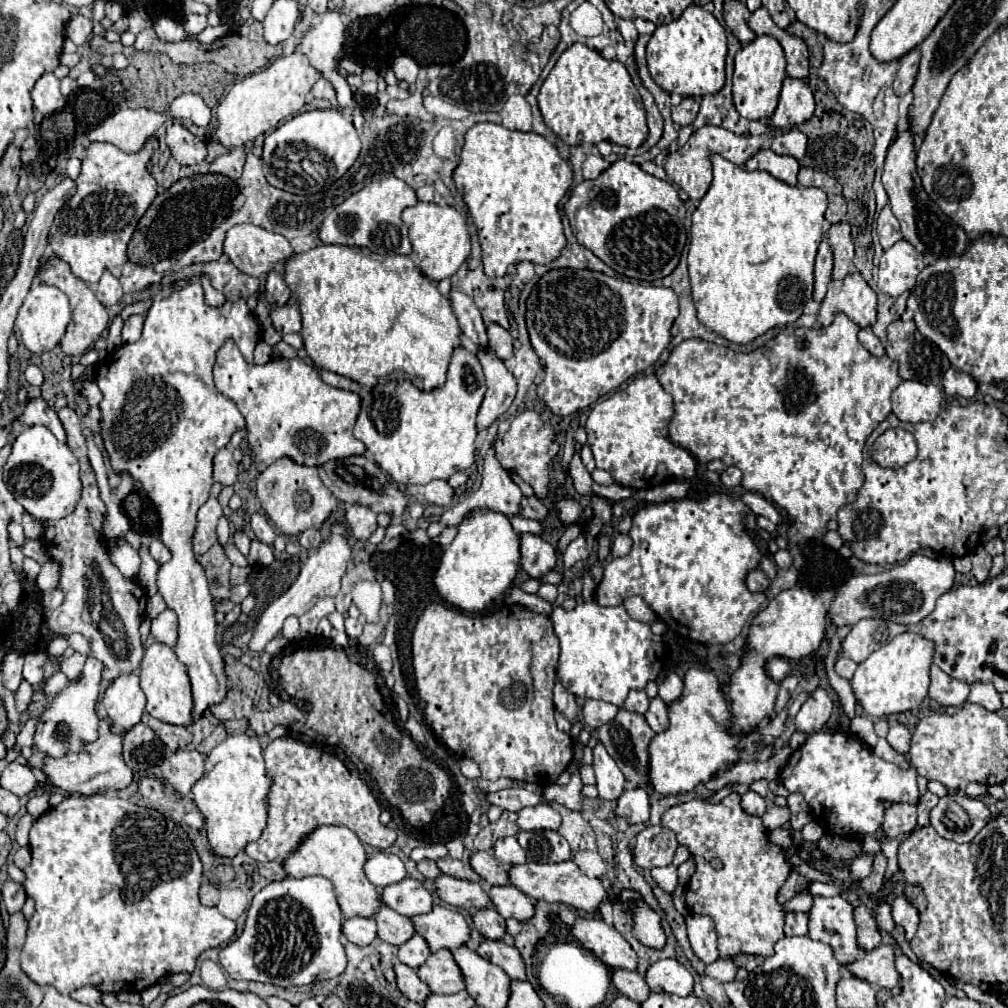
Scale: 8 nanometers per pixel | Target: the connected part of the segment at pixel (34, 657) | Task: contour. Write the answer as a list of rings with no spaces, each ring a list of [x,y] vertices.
[[[30,653],[30,655],[26,655],[24,679],[32,687],[36,687],[44,679],[44,653]]]

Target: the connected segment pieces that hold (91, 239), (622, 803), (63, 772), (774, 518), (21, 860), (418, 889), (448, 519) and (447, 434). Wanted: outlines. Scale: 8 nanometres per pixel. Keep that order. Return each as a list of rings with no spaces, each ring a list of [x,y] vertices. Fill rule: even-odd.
[[[150,139],[150,147],[138,153],[122,153],[110,143],[88,145],[88,157],[82,161],[82,171],[76,179],[76,193],[56,213],[48,235],[54,255],[66,261],[78,279],[90,283],[90,277],[102,277],[104,271],[120,277],[128,261],[126,247],[132,233],[156,197],[156,181],[146,171],[146,163],[156,147],[156,139]]]
[[[628,789],[628,791],[624,791],[618,799],[616,815],[626,819],[630,825],[648,823],[650,805],[648,805],[646,789]]]
[[[108,719],[100,721],[100,737],[98,741],[86,745],[86,753],[66,755],[62,759],[46,757],[44,771],[50,777],[54,787],[68,791],[68,793],[80,793],[80,795],[92,795],[104,789],[122,789],[132,783],[132,771],[122,759],[122,737],[110,733]]]
[[[746,491],[746,493],[742,495],[742,501],[752,509],[754,515],[768,517],[768,519],[770,519],[772,523],[776,523],[776,525],[782,523],[782,517],[780,517],[780,513],[776,511],[776,507],[774,507],[770,501],[766,501],[764,497],[760,497],[758,493],[750,493],[750,491]]]
[[[29,846],[18,849],[13,857],[14,864],[24,870],[31,862],[31,853]]]
[[[404,879],[400,883],[382,889],[382,901],[400,915],[414,917],[420,913],[430,913],[434,907],[432,893],[416,879]]]
[[[488,449],[484,457],[484,473],[482,473],[482,487],[472,495],[458,501],[454,507],[442,513],[442,525],[454,527],[462,521],[464,513],[474,507],[486,507],[492,511],[500,511],[504,515],[520,515],[522,503],[520,487],[510,479],[510,473],[500,467],[494,457],[494,449]]]
[[[458,347],[448,367],[448,379],[440,389],[424,393],[416,389],[410,381],[400,381],[400,383],[390,381],[388,385],[376,385],[368,393],[368,397],[362,399],[362,409],[354,427],[354,437],[366,445],[364,456],[376,461],[380,469],[384,469],[400,487],[426,485],[428,481],[434,481],[434,479],[446,481],[450,475],[458,471],[466,471],[474,465],[474,453],[476,453],[474,441],[478,433],[476,413],[482,405],[484,393],[486,393],[484,373],[476,355],[466,351],[464,347]]]

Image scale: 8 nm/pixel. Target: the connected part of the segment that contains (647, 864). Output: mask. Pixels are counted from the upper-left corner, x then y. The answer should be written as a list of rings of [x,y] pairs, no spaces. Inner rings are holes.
[[[662,825],[646,827],[636,835],[636,845],[632,851],[634,863],[642,869],[670,865],[676,849],[678,849],[678,841],[670,829]]]

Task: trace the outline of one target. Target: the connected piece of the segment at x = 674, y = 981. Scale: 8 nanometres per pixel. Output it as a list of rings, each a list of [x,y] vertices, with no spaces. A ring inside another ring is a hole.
[[[662,959],[654,963],[646,973],[646,983],[654,993],[664,991],[678,997],[688,997],[694,989],[692,973],[676,959]]]

